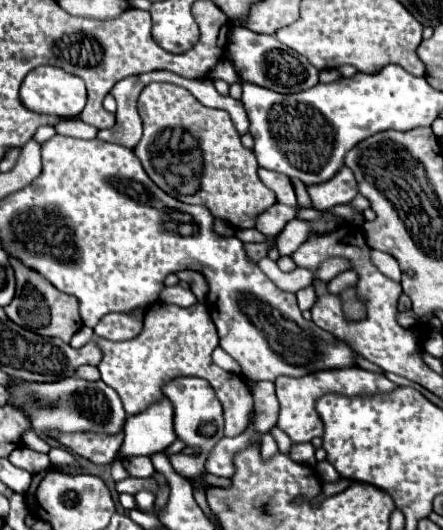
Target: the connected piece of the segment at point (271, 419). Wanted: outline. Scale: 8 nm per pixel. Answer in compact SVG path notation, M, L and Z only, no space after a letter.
M261 381L253 385L255 399L255 429L263 435L277 425L279 401L275 395L275 385L271 381Z

